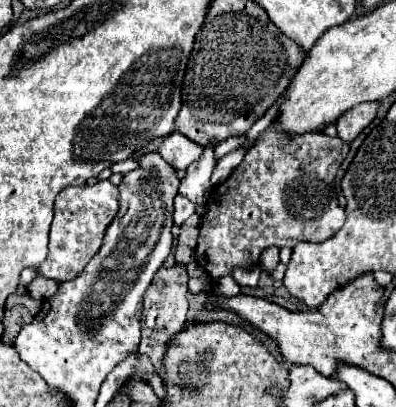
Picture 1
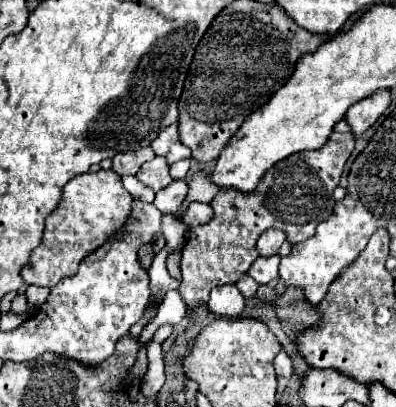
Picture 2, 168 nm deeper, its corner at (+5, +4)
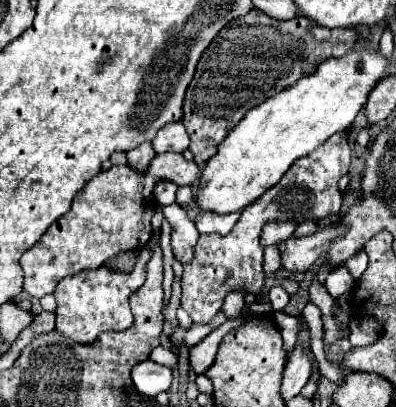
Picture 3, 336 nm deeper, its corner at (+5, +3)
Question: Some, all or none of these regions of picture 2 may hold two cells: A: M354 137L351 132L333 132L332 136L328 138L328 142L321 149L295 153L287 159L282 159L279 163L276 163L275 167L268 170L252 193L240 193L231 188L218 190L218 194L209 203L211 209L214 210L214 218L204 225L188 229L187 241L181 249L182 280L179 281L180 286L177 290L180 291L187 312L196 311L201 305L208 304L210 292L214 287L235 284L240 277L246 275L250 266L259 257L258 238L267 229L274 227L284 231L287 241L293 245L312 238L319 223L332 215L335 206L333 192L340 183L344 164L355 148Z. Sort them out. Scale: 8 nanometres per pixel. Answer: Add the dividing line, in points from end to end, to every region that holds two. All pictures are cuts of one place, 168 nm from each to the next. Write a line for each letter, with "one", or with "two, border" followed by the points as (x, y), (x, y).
A: one

